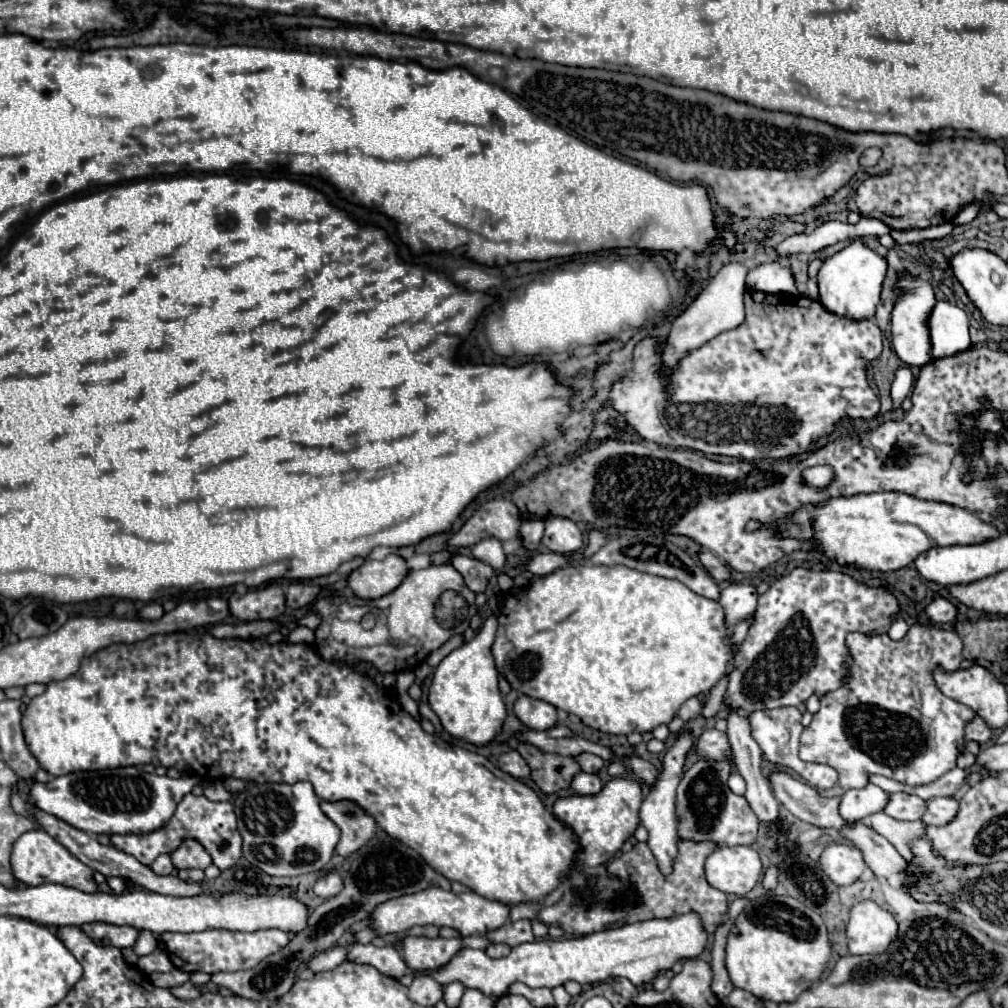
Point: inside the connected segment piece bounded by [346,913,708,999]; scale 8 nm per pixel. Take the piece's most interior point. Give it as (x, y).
(640, 952)

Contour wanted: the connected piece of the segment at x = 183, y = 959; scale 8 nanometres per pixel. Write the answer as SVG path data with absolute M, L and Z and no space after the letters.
M210 929L200 933L162 933L162 941L166 943L166 953L174 967L194 973L194 971L206 971L206 973L218 973L218 971L244 971L250 967L256 967L262 959L274 955L282 947L290 943L288 933L278 929L266 929L266 931L254 931L254 933L234 933L224 929Z

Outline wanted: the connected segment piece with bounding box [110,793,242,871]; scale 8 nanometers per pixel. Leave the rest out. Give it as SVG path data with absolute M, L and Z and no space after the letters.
M188 793L178 803L172 819L164 827L160 827L160 829L156 829L152 833L146 833L146 835L112 835L110 843L118 851L124 851L124 853L136 857L142 865L152 865L158 855L174 853L180 847L180 843L186 841L186 839L198 841L208 851L208 855L212 857L212 863L220 871L226 871L228 867L232 867L242 855L242 837L240 837L238 827L236 827L234 805L230 801L214 803L214 801L206 799L204 795L194 797L192 793Z

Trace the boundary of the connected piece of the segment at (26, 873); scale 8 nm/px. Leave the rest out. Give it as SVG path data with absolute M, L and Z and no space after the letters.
M28 831L24 833L12 849L12 871L14 877L26 885L42 885L42 883L60 883L66 887L80 889L84 893L94 893L98 887L92 879L92 869L80 863L64 845L52 839L46 831Z

